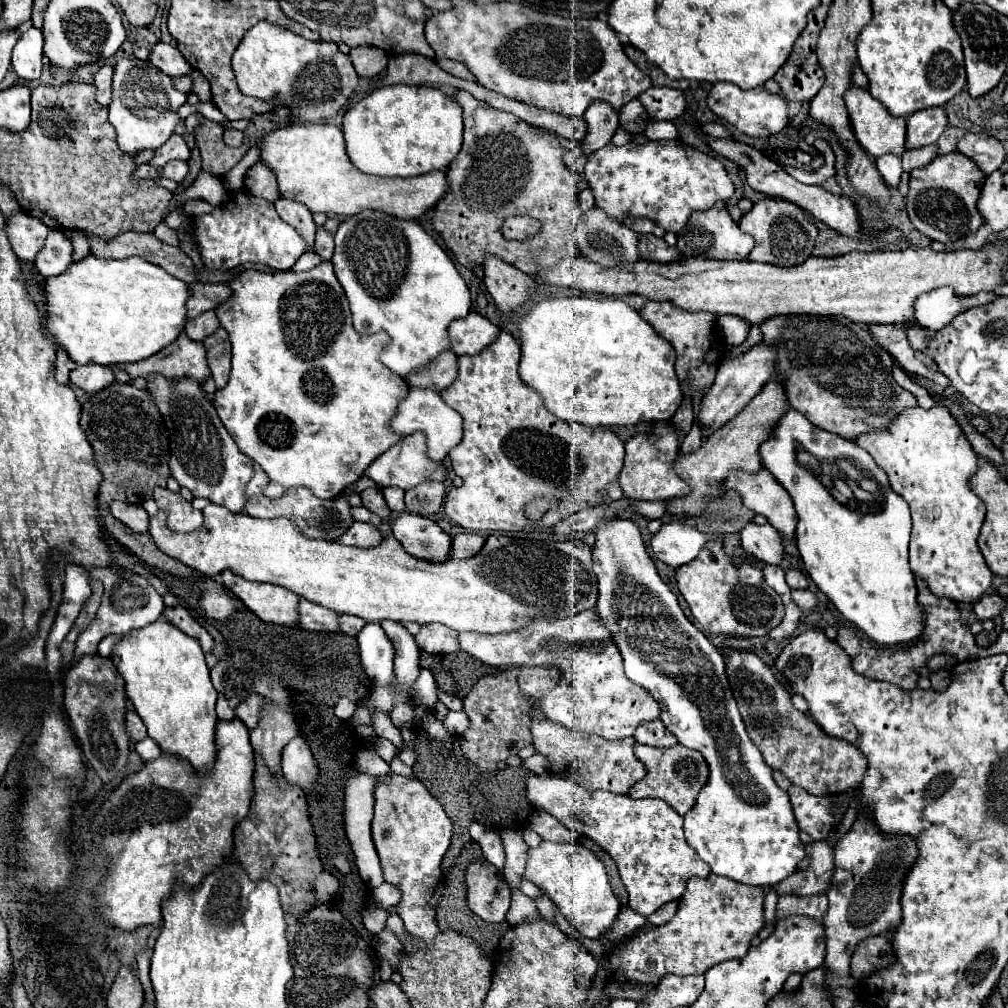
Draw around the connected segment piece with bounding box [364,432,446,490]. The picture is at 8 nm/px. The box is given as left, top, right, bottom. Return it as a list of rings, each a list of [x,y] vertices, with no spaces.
[[[422,432],[404,436],[400,442],[396,442],[392,448],[388,448],[382,456],[378,456],[364,472],[364,476],[368,476],[370,480],[374,480],[380,488],[388,488],[388,486],[396,486],[402,490],[410,490],[416,484],[422,484],[426,480],[438,480],[442,482],[446,478],[446,470],[440,462],[432,462],[426,456],[426,438]]]

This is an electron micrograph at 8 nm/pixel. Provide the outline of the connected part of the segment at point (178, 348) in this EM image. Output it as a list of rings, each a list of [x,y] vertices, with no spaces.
[[[180,334],[174,344],[166,346],[156,356],[150,356],[146,360],[140,360],[134,364],[122,364],[120,368],[124,372],[128,372],[128,376],[134,382],[148,380],[148,376],[152,376],[152,374],[160,374],[168,380],[192,378],[200,384],[204,384],[210,378],[204,344],[194,342],[194,340],[186,338],[184,334]]]

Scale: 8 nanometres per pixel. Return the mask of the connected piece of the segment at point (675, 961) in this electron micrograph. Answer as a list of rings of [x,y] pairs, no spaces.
[[[710,874],[704,880],[702,878],[690,878],[688,888],[686,888],[684,896],[680,898],[680,908],[668,924],[640,928],[634,938],[630,938],[624,946],[610,952],[610,960],[608,960],[610,964],[606,968],[608,980],[616,978],[618,982],[630,980],[636,984],[658,984],[660,978],[666,974],[676,974],[676,976],[704,974],[714,964],[746,956],[752,938],[764,926],[764,918],[762,918],[764,894],[766,892],[758,886],[738,884],[738,882],[734,882],[726,876],[718,876],[718,874]]]

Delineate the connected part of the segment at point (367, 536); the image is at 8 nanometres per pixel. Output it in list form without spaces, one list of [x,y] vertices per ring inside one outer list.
[[[354,522],[350,530],[346,530],[338,538],[338,542],[346,546],[356,546],[356,548],[364,548],[364,544],[376,544],[376,528],[364,522]]]

